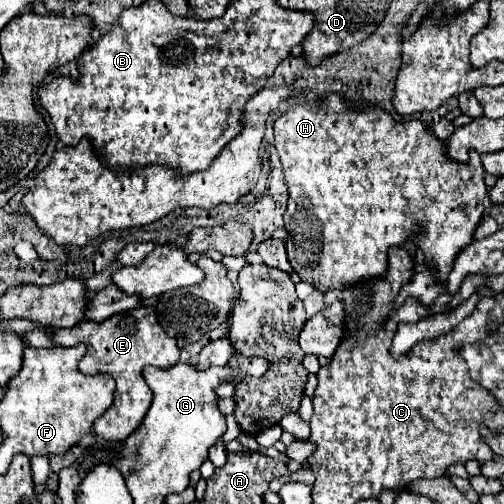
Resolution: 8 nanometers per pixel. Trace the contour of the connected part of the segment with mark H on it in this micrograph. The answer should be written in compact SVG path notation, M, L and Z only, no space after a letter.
M326 94L320 98L318 106L308 106L308 104L292 104L288 108L286 114L282 114L276 122L274 122L274 136L276 136L276 150L280 154L282 166L284 166L284 178L288 184L288 192L290 192L290 200L288 200L288 208L284 212L284 228L288 232L288 242L286 242L286 252L288 252L288 260L292 264L292 268L300 274L302 280L314 284L318 290L328 290L328 288L344 288L352 282L362 282L366 278L374 278L374 276L382 276L386 270L386 262L388 262L388 248L396 246L396 242L406 242L410 228L414 222L424 224L422 232L426 240L416 242L418 248L424 252L424 260L430 266L436 266L438 270L438 278L444 282L452 270L452 262L456 258L456 254L468 246L472 242L472 232L476 228L476 224L482 218L484 212L484 196L486 196L486 184L484 184L484 166L480 164L480 155L475 150L469 152L468 164L460 164L454 162L452 158L448 158L446 152L446 142L436 138L434 132L430 132L428 124L424 124L422 120L410 120L410 122L396 122L386 110L382 110L380 106L368 102L364 106L354 106L354 102L346 100L340 94Z

